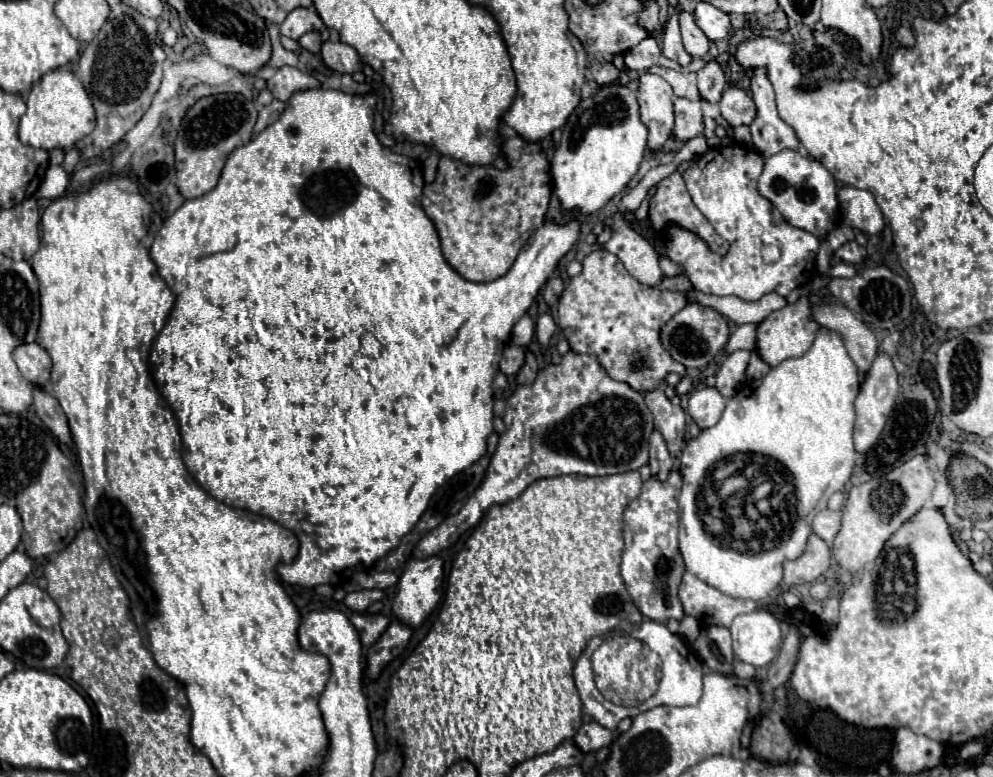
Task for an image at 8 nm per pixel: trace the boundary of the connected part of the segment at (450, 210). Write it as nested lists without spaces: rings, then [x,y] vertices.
[[[514,136],[504,138],[502,154],[508,160],[506,170],[466,166],[442,156],[436,180],[424,186],[422,208],[438,230],[442,254],[450,266],[470,282],[492,282],[504,276],[520,248],[545,222],[552,178],[542,146]]]

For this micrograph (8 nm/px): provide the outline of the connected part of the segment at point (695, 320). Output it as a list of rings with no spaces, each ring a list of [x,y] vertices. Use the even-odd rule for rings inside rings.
[[[688,302],[678,314],[674,314],[660,330],[660,342],[662,346],[670,352],[670,356],[674,360],[678,360],[680,364],[684,364],[686,368],[706,368],[716,352],[728,342],[728,324],[726,318],[722,318],[720,314],[716,314],[716,310],[708,310],[706,306],[700,306],[698,302]],[[714,322],[716,330],[714,332],[706,332],[706,324]]]

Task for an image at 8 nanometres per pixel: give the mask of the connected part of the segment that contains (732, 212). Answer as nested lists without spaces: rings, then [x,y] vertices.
[[[732,144],[710,148],[682,174],[696,208],[702,210],[716,232],[730,242],[728,256],[718,256],[700,236],[686,228],[672,224],[666,230],[668,258],[684,268],[684,276],[688,276],[696,290],[754,302],[772,292],[788,296],[806,280],[808,268],[818,254],[820,240],[806,230],[786,224],[772,202],[758,192],[762,166],[764,158],[758,152]]]

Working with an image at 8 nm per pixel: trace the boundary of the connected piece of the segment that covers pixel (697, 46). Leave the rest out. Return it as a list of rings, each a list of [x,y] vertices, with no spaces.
[[[686,10],[680,12],[680,28],[682,28],[682,40],[684,40],[684,48],[692,54],[692,56],[706,56],[708,48],[710,48],[710,40],[706,38],[706,34],[696,26],[694,16]]]

